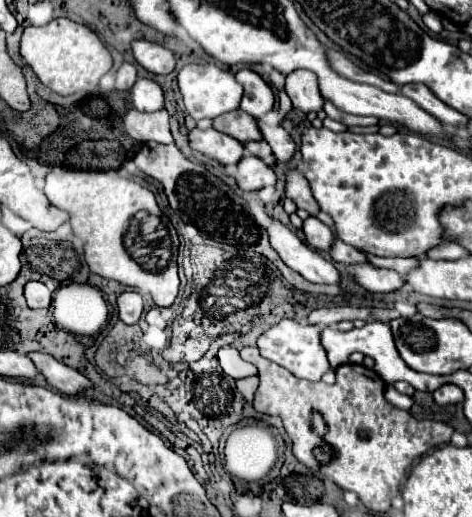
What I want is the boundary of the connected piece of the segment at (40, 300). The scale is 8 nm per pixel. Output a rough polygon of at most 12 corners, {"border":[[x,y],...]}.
{"border":[[28,282],[24,298],[30,308],[48,308],[52,292],[42,282]]}

